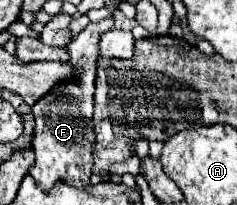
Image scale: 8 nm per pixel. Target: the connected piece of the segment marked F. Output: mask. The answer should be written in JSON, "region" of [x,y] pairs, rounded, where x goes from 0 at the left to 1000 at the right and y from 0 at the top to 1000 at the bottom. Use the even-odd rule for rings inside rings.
{"region":[[[468,93],[418,112],[376,112],[308,200],[283,220],[291,307],[325,337],[333,376],[291,385],[283,405],[232,415],[215,454],[181,463],[131,532],[148,561],[148,649],[139,649],[139,746],[148,795],[131,854],[173,922],[215,922],[241,873],[266,873],[300,902],[359,912],[392,854],[392,737],[401,737],[401,639],[392,639],[392,454],[401,454],[401,317],[418,278],[418,180],[477,141]]]}

